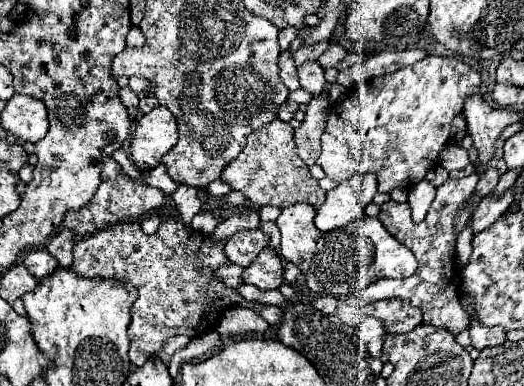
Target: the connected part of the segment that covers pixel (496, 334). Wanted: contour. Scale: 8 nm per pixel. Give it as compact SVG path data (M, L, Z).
M471 314L469 334L471 334L471 346L477 350L483 350L487 346L499 346L505 342L505 330L501 330L501 326L495 326L495 328L481 326L481 322L473 318L473 314Z

